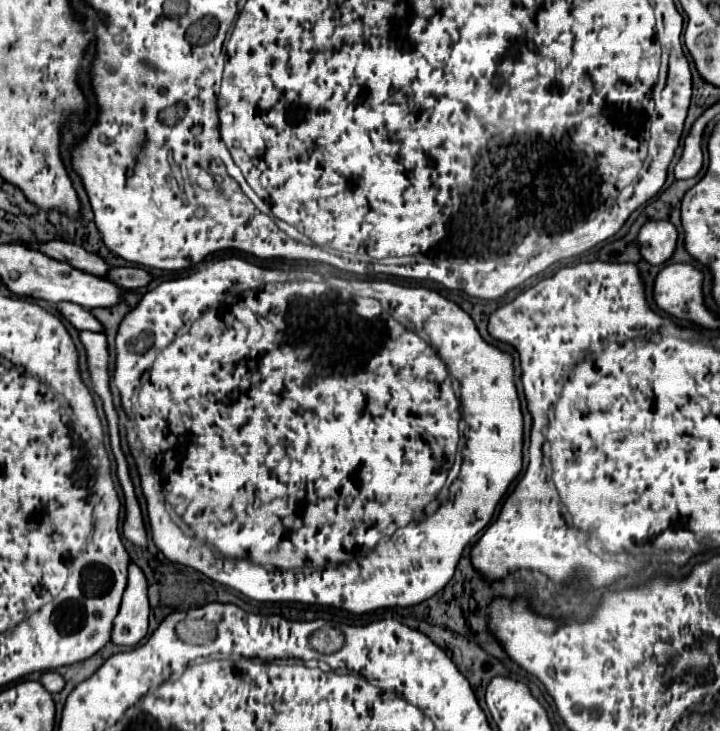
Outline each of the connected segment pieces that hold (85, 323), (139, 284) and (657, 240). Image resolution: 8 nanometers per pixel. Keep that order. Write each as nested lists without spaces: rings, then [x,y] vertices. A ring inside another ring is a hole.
[[[60,302],[58,304],[60,312],[64,314],[66,320],[70,320],[78,330],[90,330],[90,332],[104,332],[102,324],[98,324],[98,320],[92,316],[90,310],[76,306],[76,304],[68,304],[68,302]]]
[[[112,268],[106,278],[126,290],[144,288],[152,282],[152,276],[144,268]]]
[[[668,220],[646,222],[638,236],[640,254],[650,264],[664,264],[672,258],[678,244],[678,230]]]

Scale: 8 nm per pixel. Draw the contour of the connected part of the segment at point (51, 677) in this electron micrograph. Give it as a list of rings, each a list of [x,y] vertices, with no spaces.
[[[46,672],[46,674],[42,674],[42,680],[40,680],[40,682],[44,684],[44,688],[46,688],[50,694],[58,694],[58,692],[66,686],[64,676],[60,676],[58,672]]]

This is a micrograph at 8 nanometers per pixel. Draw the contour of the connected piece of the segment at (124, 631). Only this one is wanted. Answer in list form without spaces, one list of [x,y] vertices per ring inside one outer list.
[[[132,562],[128,568],[128,588],[112,630],[112,642],[118,646],[136,646],[148,632],[150,604],[146,596],[146,576],[142,568]]]

